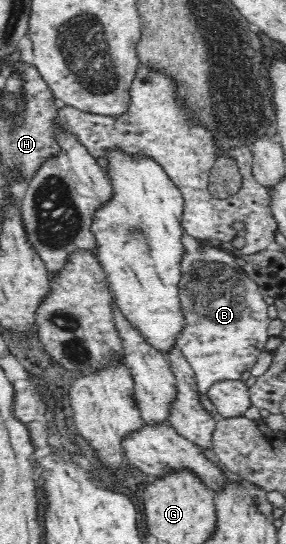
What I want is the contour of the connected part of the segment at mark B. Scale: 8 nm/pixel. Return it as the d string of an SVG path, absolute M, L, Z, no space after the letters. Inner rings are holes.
M217 238L200 241L202 247L194 252L184 251L181 260L181 279L179 282L179 299L184 315L183 329L177 336L177 347L187 358L195 373L197 392L207 393L212 384L222 380L241 380L242 374L250 371L256 364L258 356L265 352L269 327L268 304L260 287L242 270L244 259L239 254L229 254L220 248Z

